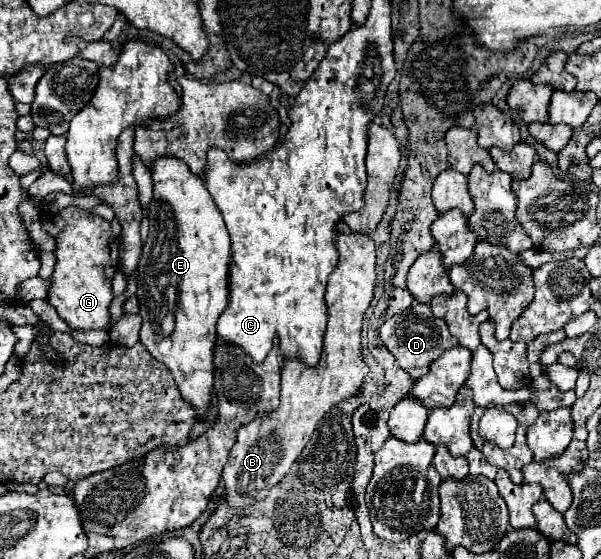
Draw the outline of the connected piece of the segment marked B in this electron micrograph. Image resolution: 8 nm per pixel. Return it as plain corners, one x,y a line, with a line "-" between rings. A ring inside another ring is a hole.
339,234
337,250
339,264
331,272
325,292
329,324
321,360
315,368
307,368
297,360
285,360
281,372
279,408
271,416
253,420
237,432
237,442
231,448
229,460
223,468
225,504
229,508
243,508
267,498
269,490
285,478
293,462
311,440
317,422
333,406
357,394
369,372
369,366
361,354
361,324
375,290
375,244
367,234

